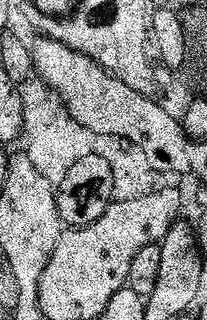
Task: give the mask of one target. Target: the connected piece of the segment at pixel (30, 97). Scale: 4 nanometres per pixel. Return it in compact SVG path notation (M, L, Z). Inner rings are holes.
M37 75L19 86L22 107L22 138L20 145L22 151L36 171L42 177L47 177L52 184L64 181L70 169L84 159L84 153L94 143L96 134L84 129L68 113L66 106L62 103L50 86Z

